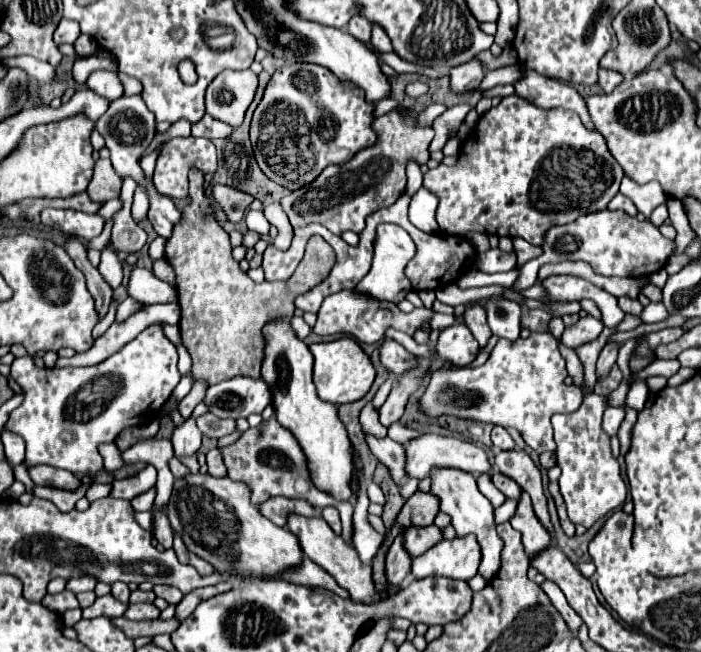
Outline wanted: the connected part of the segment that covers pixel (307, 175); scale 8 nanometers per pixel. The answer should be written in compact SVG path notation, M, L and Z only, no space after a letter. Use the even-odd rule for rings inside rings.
M301 62L283 66L271 76L271 82L265 88L265 96L251 120L251 142L255 160L267 178L289 190L299 190L311 184L329 164L345 164L357 152L377 144L379 134L371 126L375 120L373 112L375 104L365 100L363 90L353 82L343 82L335 78L331 70L317 64Z

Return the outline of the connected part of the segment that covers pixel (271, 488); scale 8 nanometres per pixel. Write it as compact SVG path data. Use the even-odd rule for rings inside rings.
M271 418L269 422L263 422L257 428L249 428L247 432L243 432L243 436L221 450L225 466L227 466L227 476L231 476L231 480L243 480L251 486L251 502L255 506L263 504L267 498L273 496L287 496L287 498L303 498L307 502L311 502L313 506L325 508L325 506L335 506L341 514L341 522L343 522L343 540L347 540L347 544L351 544L351 516L353 516L353 504L349 500L337 500L327 492L321 492L309 474L309 466L307 466L307 458L299 446L299 442L295 440L295 436L283 428L275 418Z

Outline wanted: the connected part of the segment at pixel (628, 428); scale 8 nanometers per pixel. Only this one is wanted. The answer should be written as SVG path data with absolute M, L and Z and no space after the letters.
M627 408L627 418L623 420L623 426L619 428L619 434L617 434L619 440L621 440L621 456L625 456L629 452L629 448L631 448L631 432L633 432L635 422L637 422L635 410Z

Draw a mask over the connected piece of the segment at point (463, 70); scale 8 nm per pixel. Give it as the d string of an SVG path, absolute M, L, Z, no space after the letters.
M477 58L463 66L455 66L451 70L451 90L469 92L481 84L483 76L485 76L485 68Z

